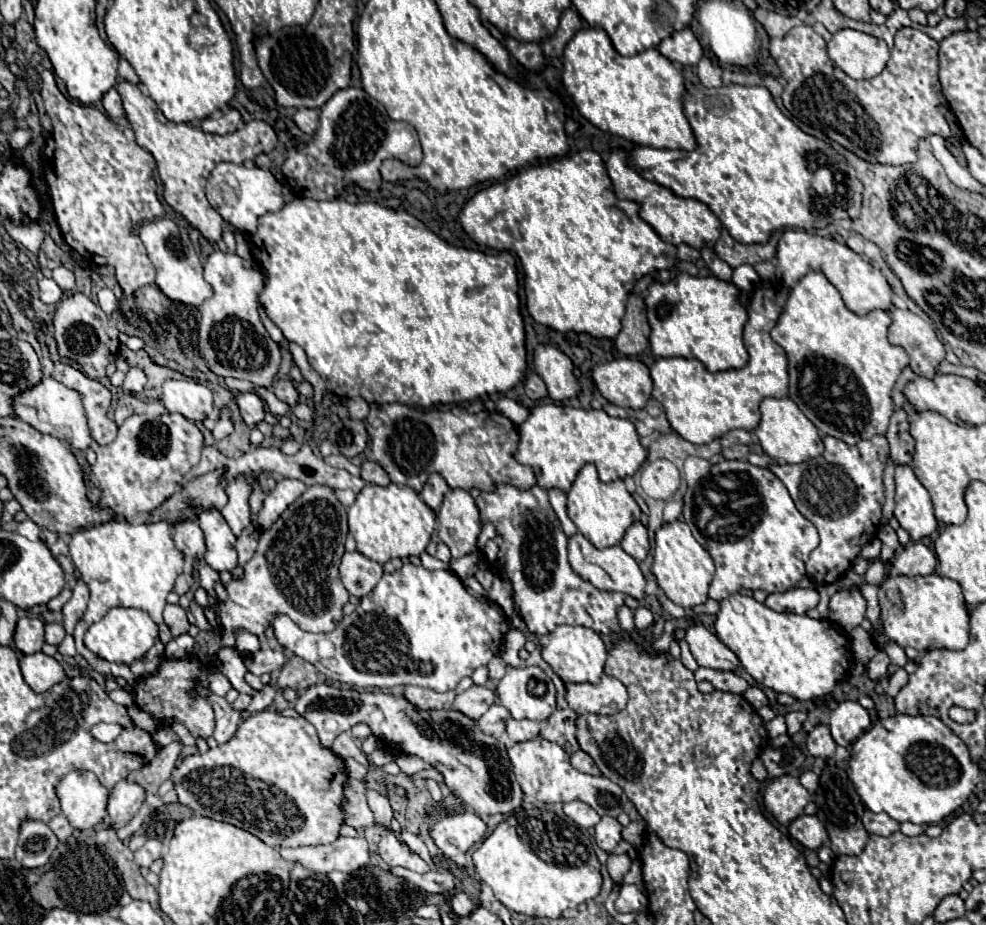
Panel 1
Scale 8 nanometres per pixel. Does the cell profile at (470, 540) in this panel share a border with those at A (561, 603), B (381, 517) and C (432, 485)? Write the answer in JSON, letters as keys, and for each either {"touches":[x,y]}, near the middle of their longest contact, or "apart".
{"A":{"touches":[478,509]},"B":{"touches":[436,523]},"C":{"touches":[442,501]}}

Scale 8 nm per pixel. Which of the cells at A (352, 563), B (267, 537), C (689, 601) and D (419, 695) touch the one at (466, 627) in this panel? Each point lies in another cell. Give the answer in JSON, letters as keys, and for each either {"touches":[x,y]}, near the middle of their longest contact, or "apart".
{"A":{"touches":[372,588]},"B":{"touches":[302,628]},"C":"apart","D":{"touches":[432,688]}}

